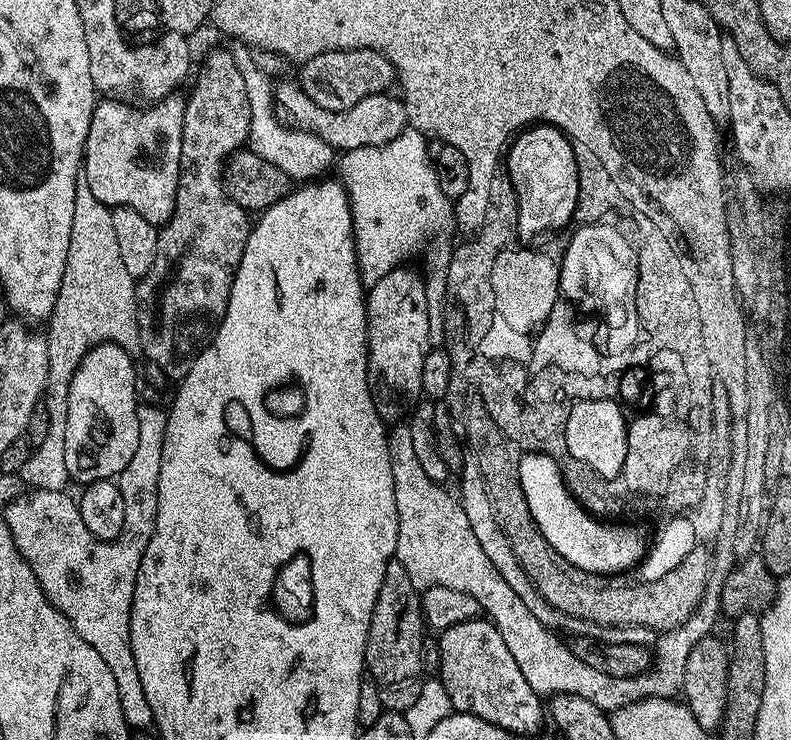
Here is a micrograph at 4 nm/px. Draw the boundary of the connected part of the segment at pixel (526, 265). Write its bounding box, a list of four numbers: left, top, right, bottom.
[488,247,560,331]

